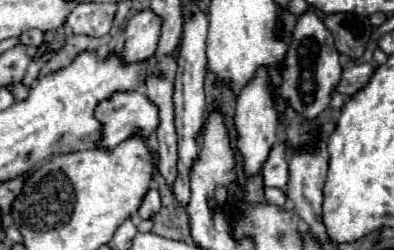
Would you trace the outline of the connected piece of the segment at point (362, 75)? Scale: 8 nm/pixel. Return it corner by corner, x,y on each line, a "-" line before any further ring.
360,63
360,65
346,67
342,71
342,79
336,85
336,93
354,95
356,91
360,91
368,83
372,73
374,73
374,65
370,65
370,63

